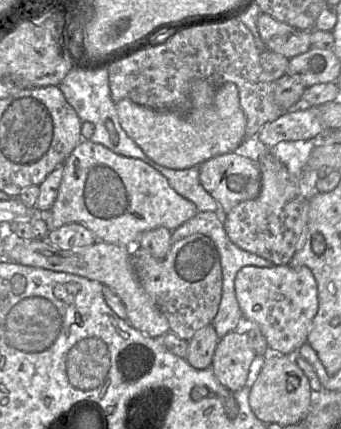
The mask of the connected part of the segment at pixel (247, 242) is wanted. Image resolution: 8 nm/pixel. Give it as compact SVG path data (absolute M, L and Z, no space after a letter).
M270 152L257 160L261 175L258 196L242 201L231 211L222 214L222 221L228 238L241 249L256 254L275 265L289 264L296 244L306 229L308 200L300 190L298 179Z

